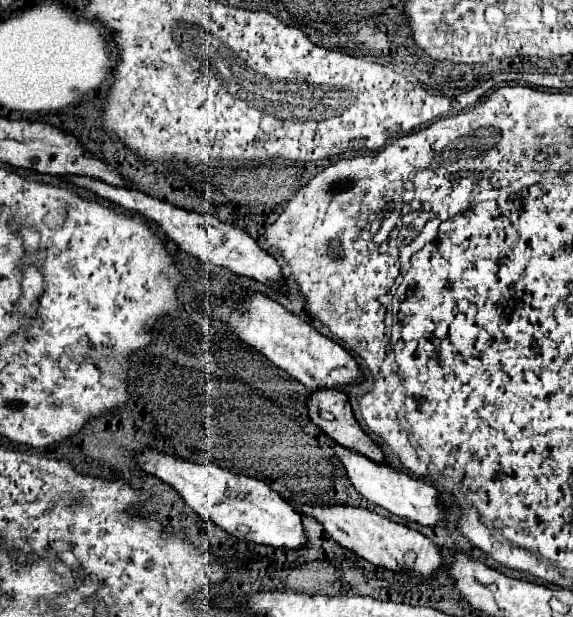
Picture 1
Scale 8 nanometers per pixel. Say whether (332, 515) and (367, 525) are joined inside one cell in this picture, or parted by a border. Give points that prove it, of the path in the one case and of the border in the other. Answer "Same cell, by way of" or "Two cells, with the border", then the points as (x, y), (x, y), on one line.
Same cell, by way of (366, 523)

